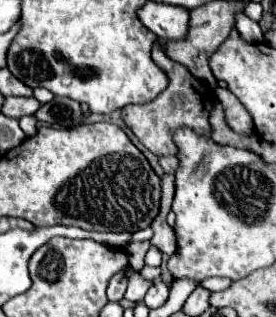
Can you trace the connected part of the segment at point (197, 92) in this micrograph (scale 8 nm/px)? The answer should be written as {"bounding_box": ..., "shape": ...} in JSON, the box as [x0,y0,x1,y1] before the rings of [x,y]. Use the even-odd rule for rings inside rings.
{"bounding_box":[122,39,216,157],"shape":[[[160,39],[152,47],[152,59],[156,61],[158,67],[162,67],[166,71],[166,75],[170,77],[170,83],[154,101],[146,103],[146,105],[126,105],[122,109],[122,119],[124,119],[126,127],[130,127],[130,131],[138,137],[138,141],[146,149],[150,149],[156,157],[166,157],[166,155],[178,153],[178,145],[174,143],[172,133],[180,127],[188,127],[202,137],[212,137],[210,111],[216,105],[216,95],[210,89],[210,85],[206,85],[202,79],[196,79],[186,65],[170,59],[166,55],[164,43]]]}

